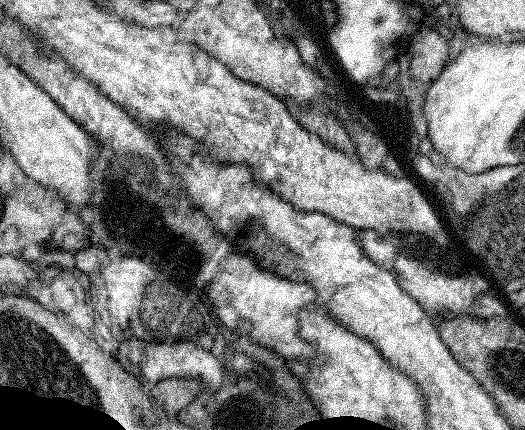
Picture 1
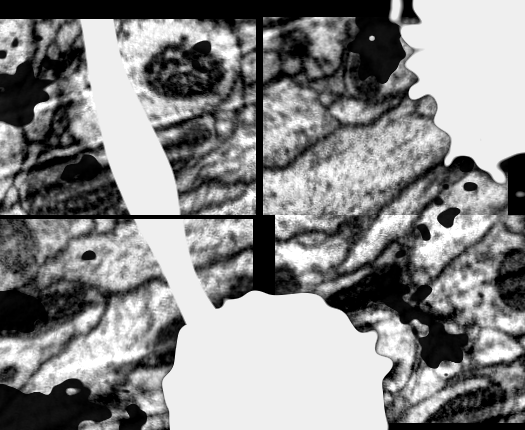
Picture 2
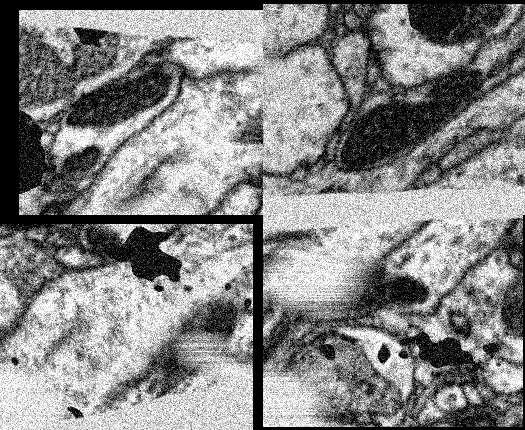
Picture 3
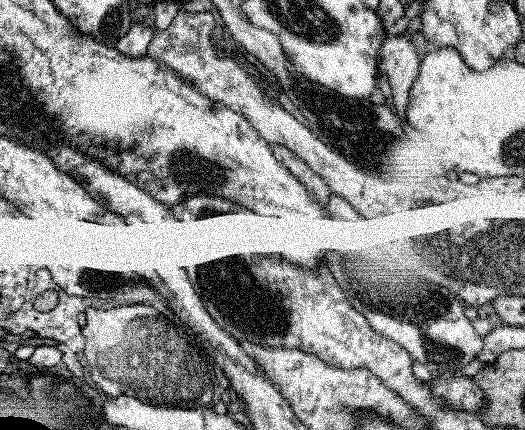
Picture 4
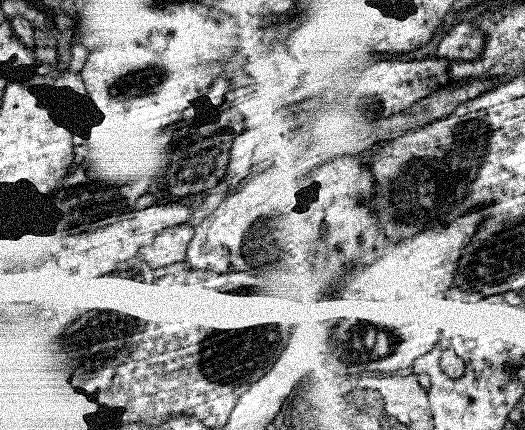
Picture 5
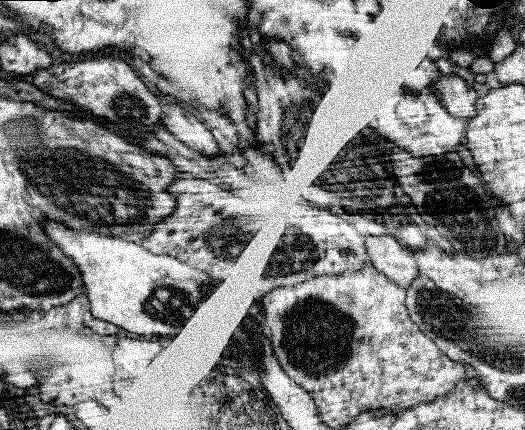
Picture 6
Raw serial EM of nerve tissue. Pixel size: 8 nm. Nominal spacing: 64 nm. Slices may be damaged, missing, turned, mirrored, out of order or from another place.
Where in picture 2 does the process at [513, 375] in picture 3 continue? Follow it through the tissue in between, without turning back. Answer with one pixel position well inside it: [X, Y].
[489, 345]

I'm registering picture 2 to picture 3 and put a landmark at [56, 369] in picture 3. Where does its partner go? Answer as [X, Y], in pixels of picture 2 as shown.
[312, 200]

